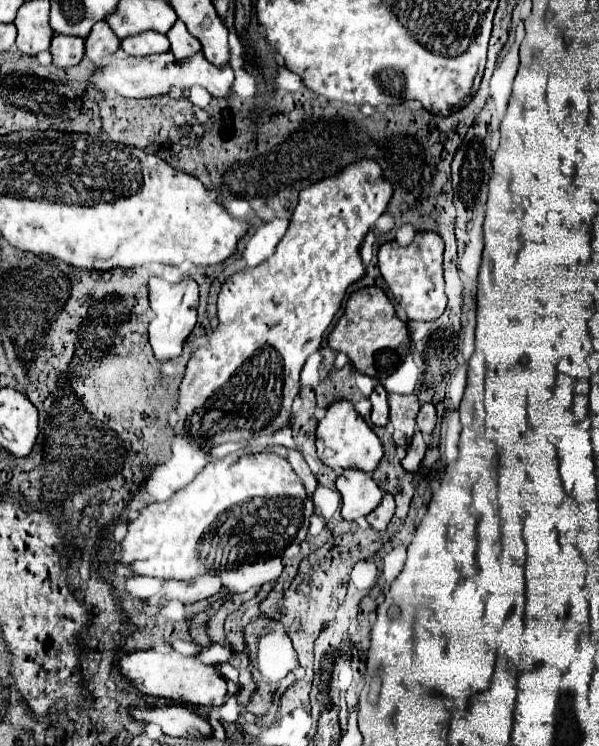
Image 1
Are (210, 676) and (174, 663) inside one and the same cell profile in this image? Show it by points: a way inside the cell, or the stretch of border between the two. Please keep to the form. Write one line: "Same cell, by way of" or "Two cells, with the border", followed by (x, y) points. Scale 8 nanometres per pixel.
Same cell, by way of (190, 674)

